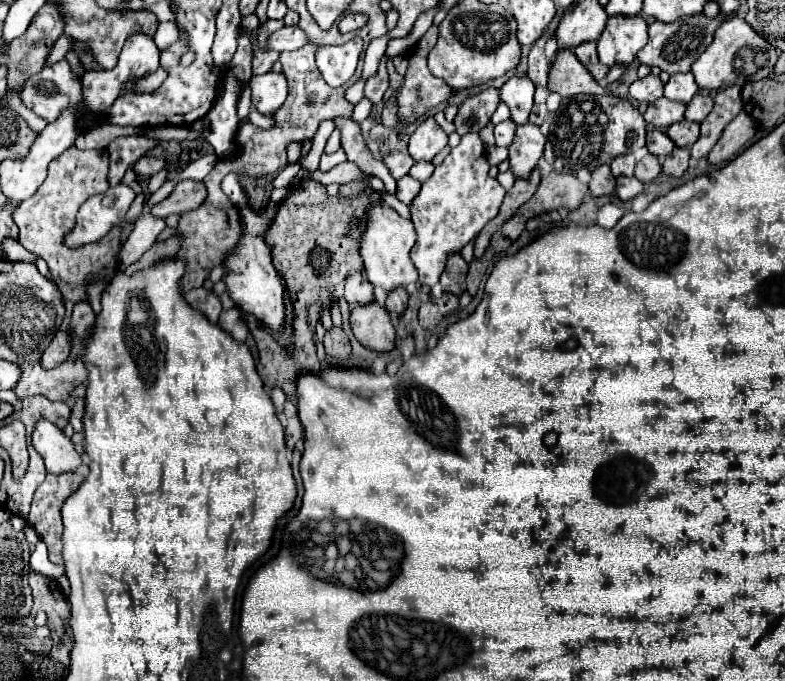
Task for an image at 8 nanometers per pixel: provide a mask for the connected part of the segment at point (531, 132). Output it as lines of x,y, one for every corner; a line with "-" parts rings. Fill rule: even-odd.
529,122
517,126
515,138
509,146
509,162
515,176
523,178
529,176
529,172
537,166
539,158
543,156
543,146
545,146
545,136
541,134
539,126

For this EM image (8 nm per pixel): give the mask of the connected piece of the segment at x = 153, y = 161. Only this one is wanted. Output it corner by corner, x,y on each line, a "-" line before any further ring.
143,156
135,162
135,172
143,174
143,176
153,176
157,174
161,168
165,166
165,158
163,156

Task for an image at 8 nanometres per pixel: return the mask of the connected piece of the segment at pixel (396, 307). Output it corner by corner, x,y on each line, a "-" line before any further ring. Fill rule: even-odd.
397,286
395,290
387,292
387,302
385,302
385,308
393,314
393,316
401,316
405,306
407,306
407,292
403,286

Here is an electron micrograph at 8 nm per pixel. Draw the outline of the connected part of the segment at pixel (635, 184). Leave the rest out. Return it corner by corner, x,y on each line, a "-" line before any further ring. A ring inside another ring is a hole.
619,176
617,178
617,188
615,188
615,194
621,198
621,200
631,200
633,196
641,194
643,192
643,184
635,178
635,176

